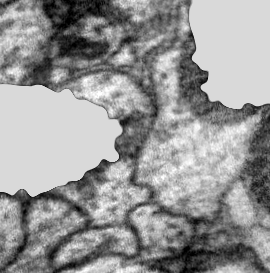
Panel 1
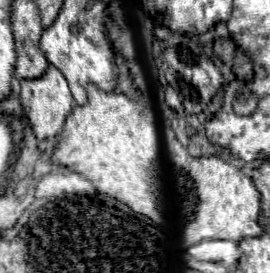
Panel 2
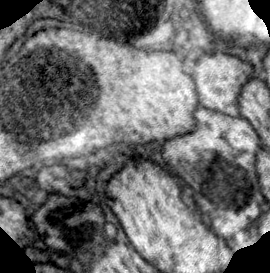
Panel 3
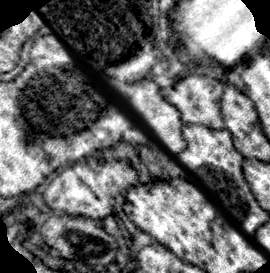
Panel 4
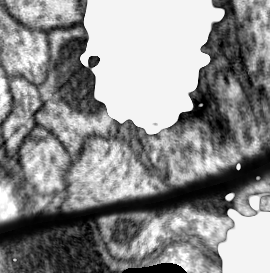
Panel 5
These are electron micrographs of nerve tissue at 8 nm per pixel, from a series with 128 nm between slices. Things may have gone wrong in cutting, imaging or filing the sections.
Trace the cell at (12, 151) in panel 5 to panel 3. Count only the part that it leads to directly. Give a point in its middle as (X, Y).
(254, 102)

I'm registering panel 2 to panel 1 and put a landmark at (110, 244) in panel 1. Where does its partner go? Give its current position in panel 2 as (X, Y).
(21, 43)

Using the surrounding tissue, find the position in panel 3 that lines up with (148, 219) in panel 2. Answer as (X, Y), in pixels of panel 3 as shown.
(85, 37)

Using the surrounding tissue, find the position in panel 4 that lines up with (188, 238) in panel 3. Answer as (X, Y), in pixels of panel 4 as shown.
(217, 225)

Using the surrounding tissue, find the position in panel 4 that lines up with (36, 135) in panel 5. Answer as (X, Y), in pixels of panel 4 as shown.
(214, 116)

